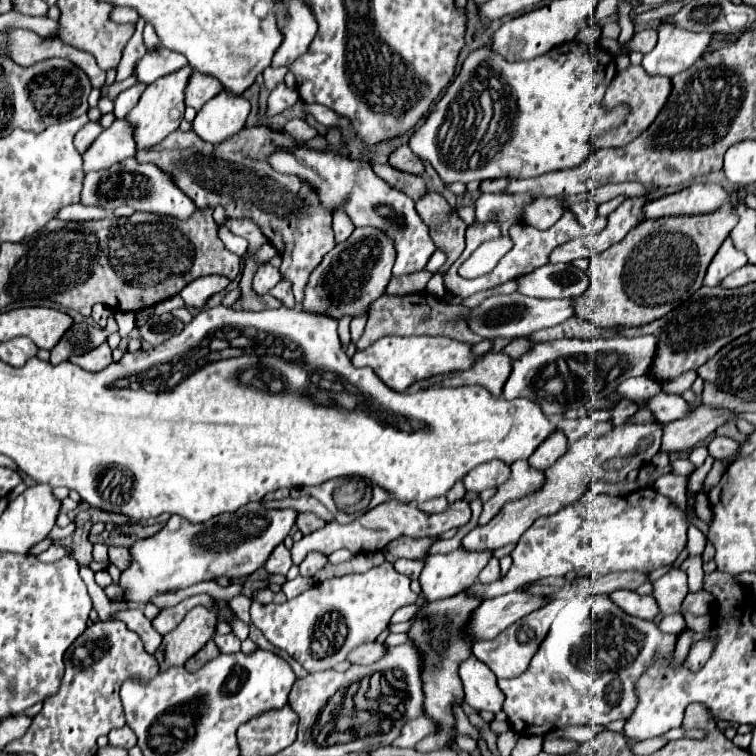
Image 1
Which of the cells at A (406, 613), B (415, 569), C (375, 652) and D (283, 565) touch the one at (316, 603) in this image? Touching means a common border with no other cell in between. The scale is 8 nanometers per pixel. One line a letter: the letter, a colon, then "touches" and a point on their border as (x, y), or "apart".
A: touches (399, 609)
B: touches (401, 572)
C: touches (358, 646)
D: apart

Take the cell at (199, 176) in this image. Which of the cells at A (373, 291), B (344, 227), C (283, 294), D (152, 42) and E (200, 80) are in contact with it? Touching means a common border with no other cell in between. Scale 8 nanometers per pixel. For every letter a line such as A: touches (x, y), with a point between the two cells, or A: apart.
A: touches (309, 275)
B: touches (333, 229)
C: touches (291, 290)
D: apart
E: apart

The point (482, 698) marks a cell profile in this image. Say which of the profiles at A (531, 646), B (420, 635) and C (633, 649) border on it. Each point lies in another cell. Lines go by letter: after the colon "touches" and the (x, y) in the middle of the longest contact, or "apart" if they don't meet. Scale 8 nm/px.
A: touches (485, 664)
B: touches (460, 678)
C: touches (501, 692)

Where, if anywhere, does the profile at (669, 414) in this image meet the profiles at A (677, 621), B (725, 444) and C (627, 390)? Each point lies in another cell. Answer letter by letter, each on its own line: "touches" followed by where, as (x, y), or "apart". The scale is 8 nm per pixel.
A: apart
B: apart
C: touches (651, 397)

